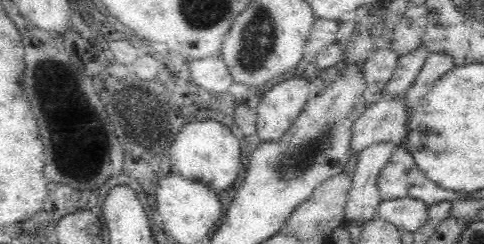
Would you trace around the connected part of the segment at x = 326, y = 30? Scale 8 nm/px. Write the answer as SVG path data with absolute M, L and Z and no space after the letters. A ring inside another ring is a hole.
M316 18L302 49L302 59L305 63L314 63L319 52L335 42L335 33L339 31L341 23L340 19Z

